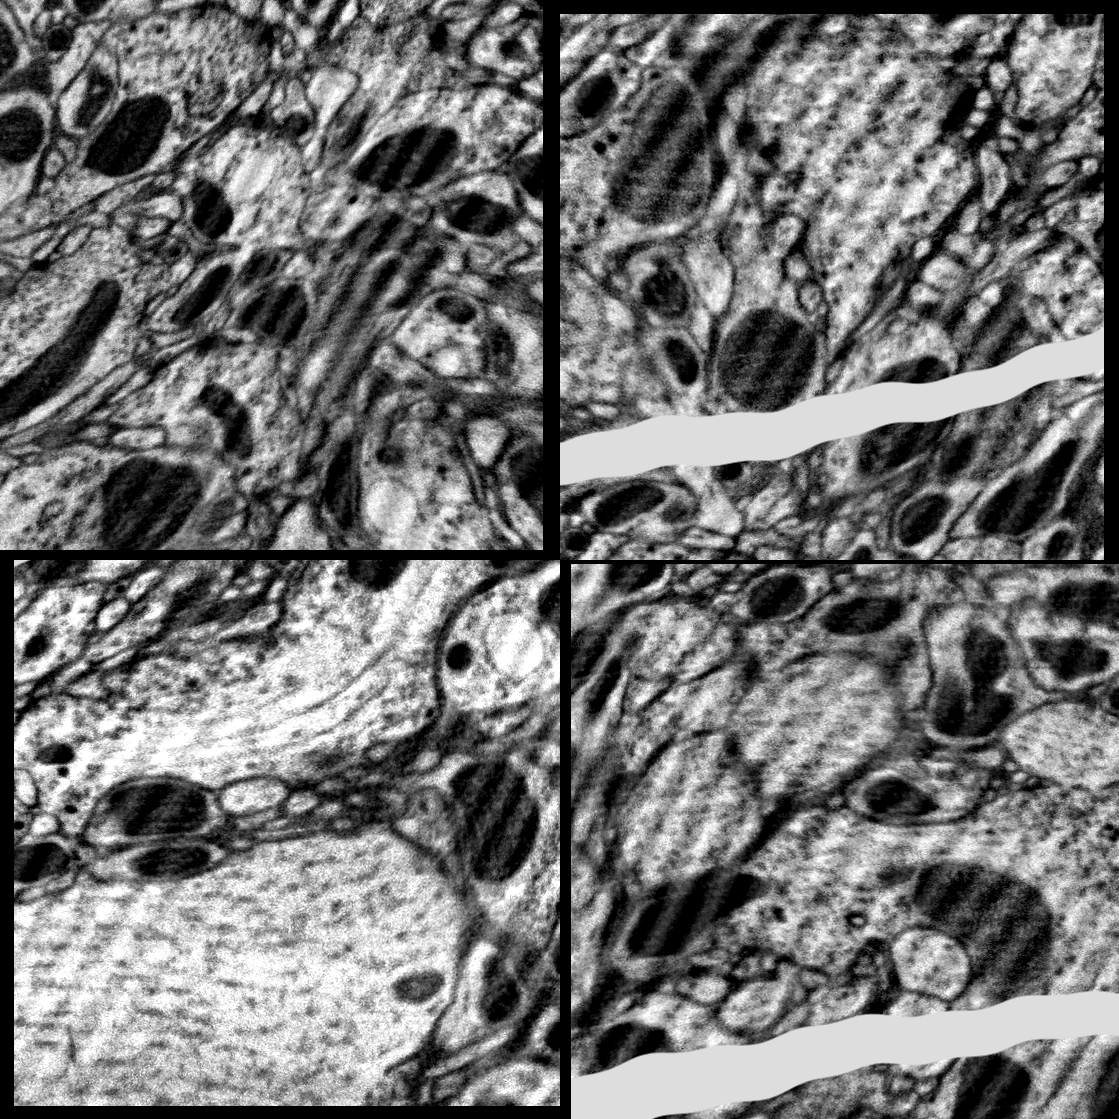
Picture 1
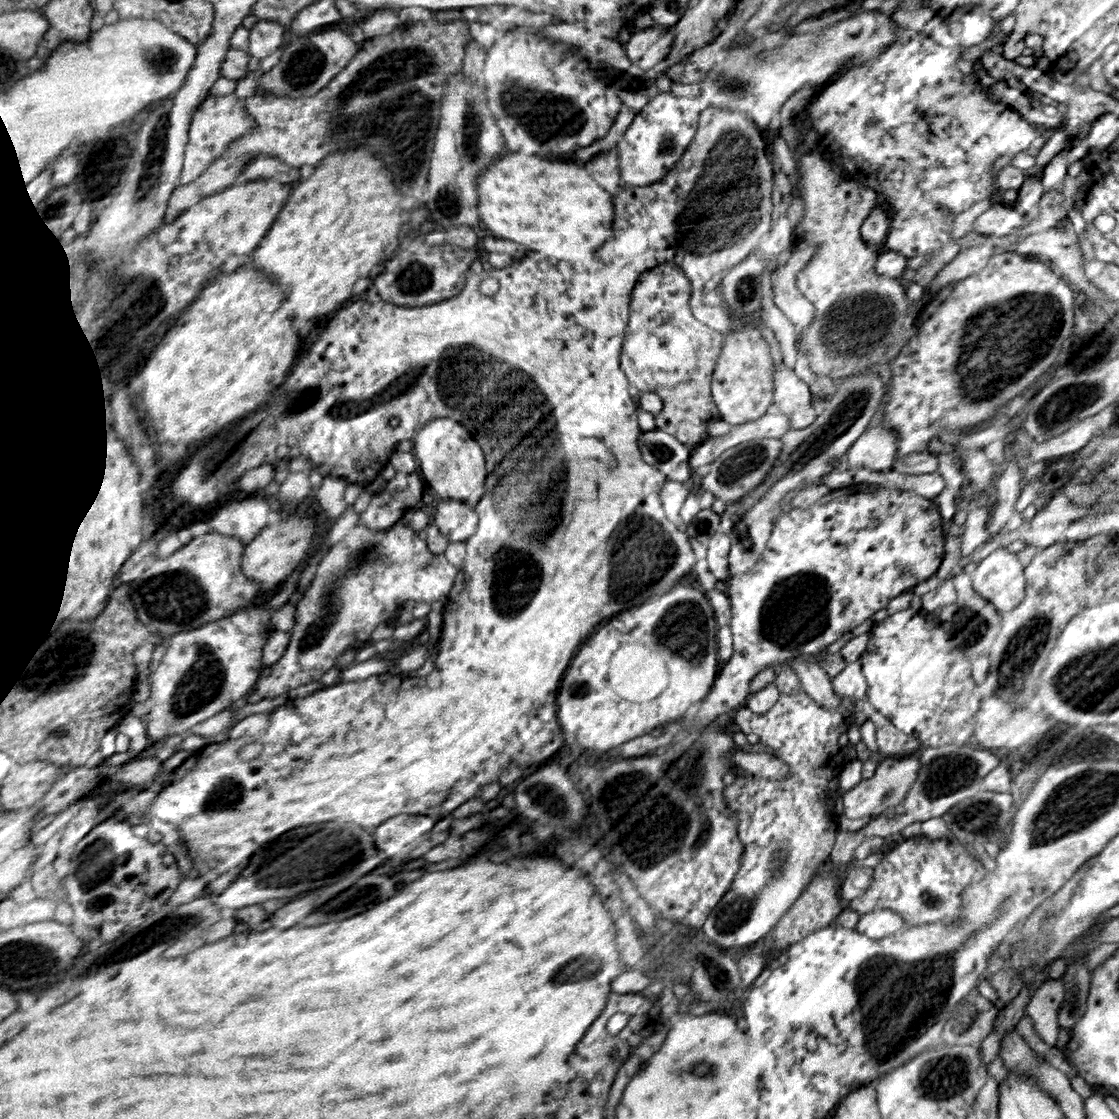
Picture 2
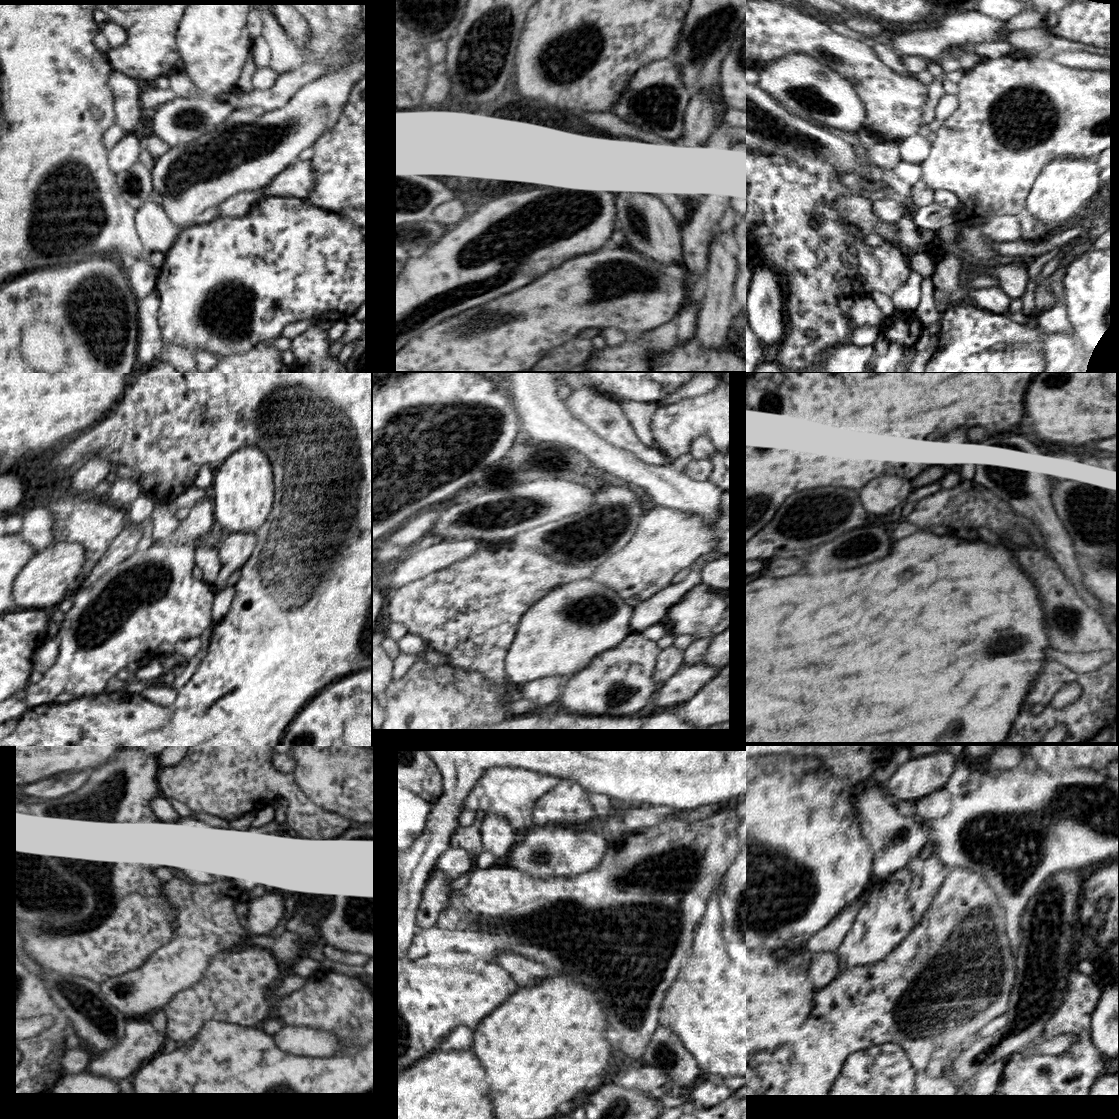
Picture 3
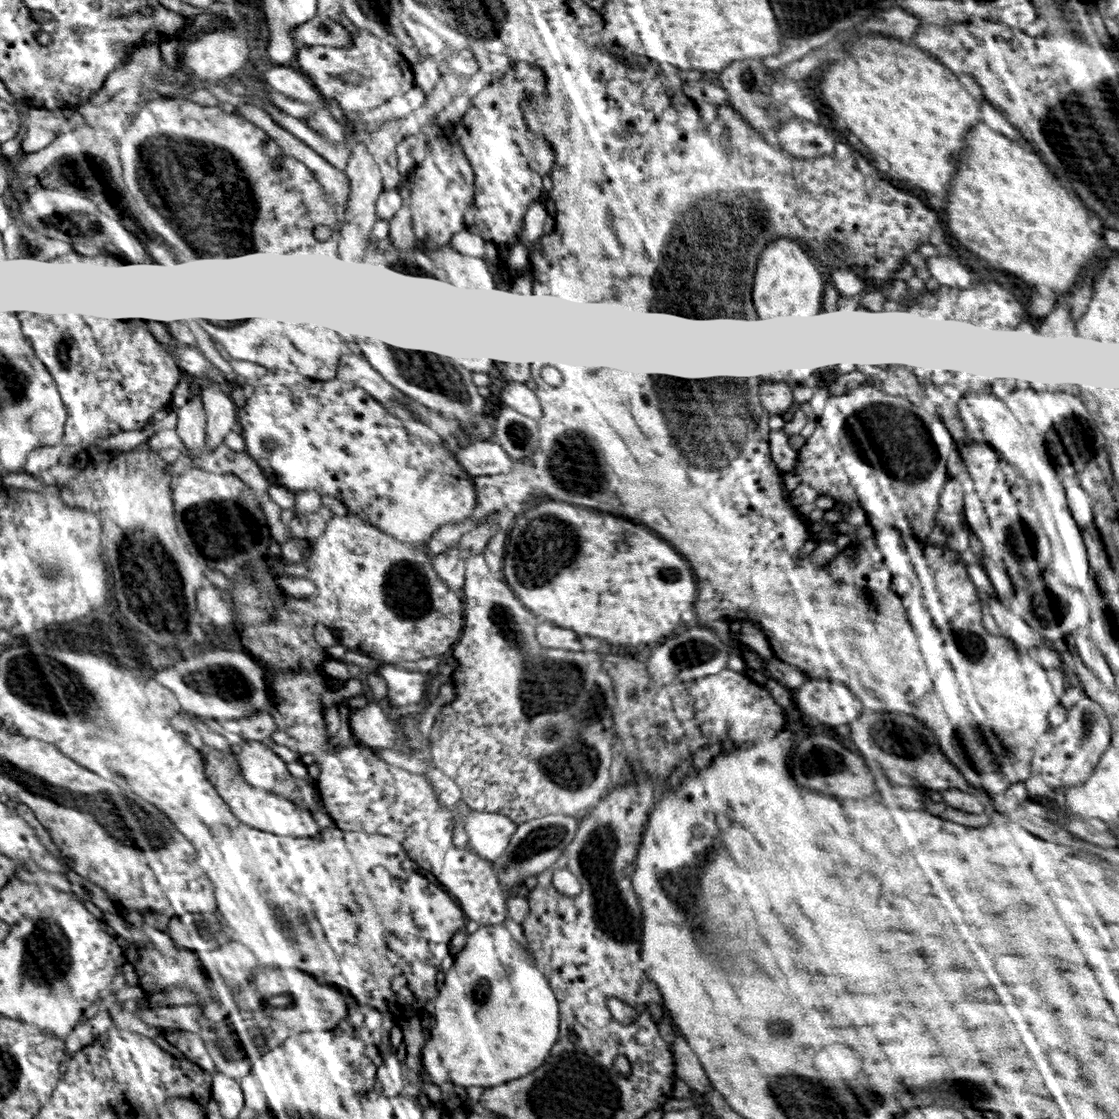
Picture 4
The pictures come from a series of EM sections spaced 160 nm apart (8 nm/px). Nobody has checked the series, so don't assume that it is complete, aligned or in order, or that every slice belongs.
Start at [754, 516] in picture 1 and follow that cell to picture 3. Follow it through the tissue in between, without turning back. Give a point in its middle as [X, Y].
[298, 182]

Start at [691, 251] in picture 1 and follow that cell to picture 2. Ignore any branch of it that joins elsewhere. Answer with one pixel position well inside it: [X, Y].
[799, 309]

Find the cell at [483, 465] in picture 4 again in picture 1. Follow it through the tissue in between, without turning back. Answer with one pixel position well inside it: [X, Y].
[602, 544]

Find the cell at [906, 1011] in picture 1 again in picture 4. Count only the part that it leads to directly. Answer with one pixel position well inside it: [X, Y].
[776, 398]

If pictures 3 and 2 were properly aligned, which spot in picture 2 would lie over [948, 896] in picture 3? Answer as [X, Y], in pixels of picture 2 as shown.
[700, 131]

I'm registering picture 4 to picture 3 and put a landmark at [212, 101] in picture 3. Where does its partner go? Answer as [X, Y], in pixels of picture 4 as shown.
[440, 248]

